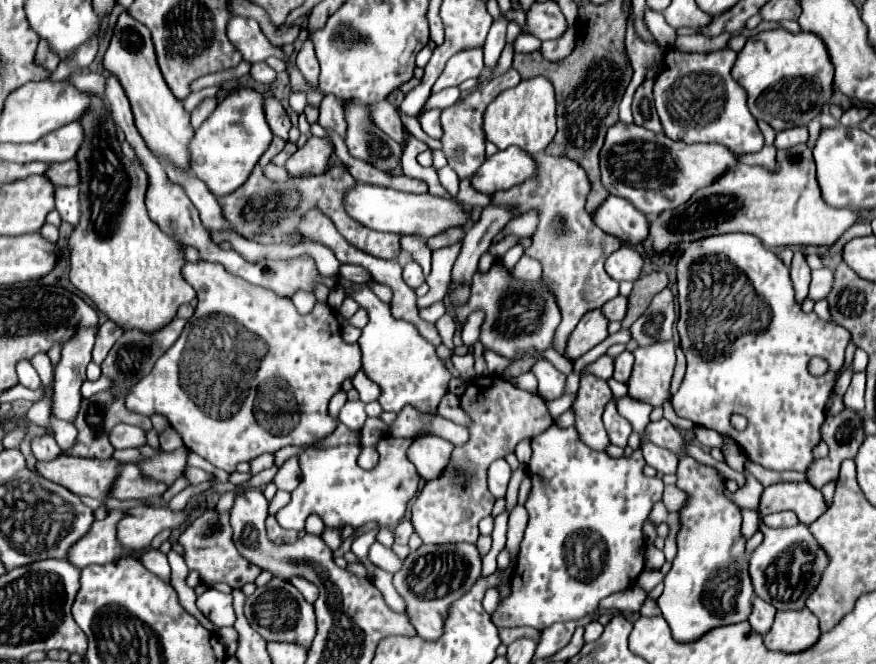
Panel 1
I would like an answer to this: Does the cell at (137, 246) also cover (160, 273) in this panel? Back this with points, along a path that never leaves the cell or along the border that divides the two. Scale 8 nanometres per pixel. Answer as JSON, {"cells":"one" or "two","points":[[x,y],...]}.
{"cells":"one","points":[[161,269]]}

